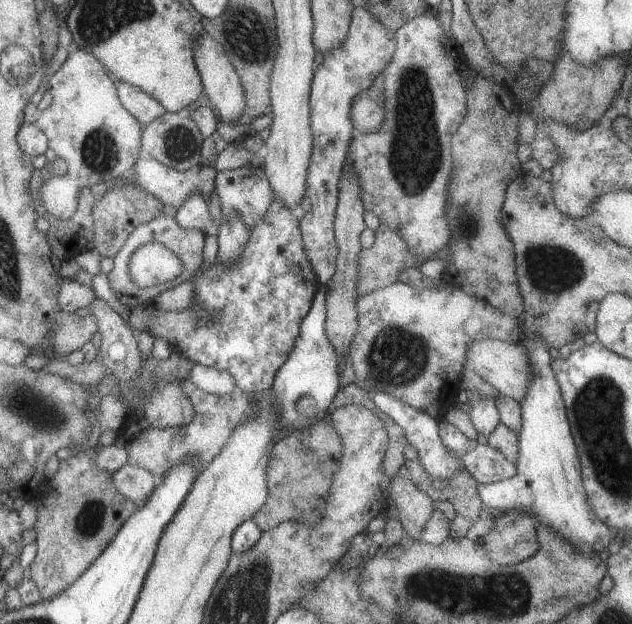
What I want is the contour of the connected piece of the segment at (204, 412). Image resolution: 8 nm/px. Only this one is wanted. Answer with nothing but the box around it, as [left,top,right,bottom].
[115,379,257,480]

